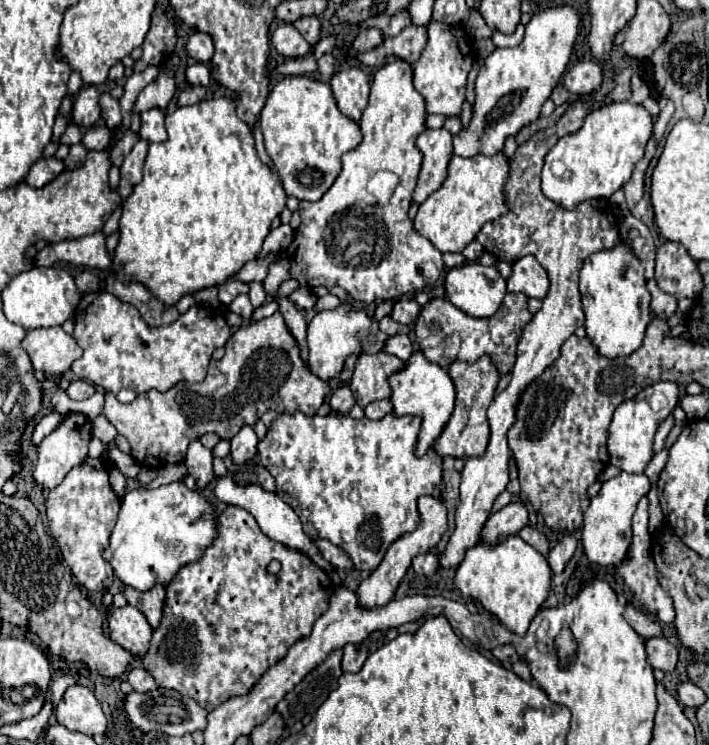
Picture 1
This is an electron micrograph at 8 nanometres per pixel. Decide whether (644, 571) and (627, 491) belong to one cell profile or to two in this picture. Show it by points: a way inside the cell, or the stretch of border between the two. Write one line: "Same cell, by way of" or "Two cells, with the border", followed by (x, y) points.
Two cells, with the border (616, 567), (627, 557), (632, 540), (632, 517), (636, 512), (639, 500), (647, 495)

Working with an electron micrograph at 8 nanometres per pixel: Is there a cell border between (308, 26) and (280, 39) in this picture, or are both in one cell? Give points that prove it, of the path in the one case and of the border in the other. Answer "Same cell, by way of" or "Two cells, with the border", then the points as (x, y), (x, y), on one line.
Two cells, with the border (293, 23), (293, 26), (301, 33), (301, 36), (303, 36), (303, 38), (305, 38), (305, 40), (312, 47)

